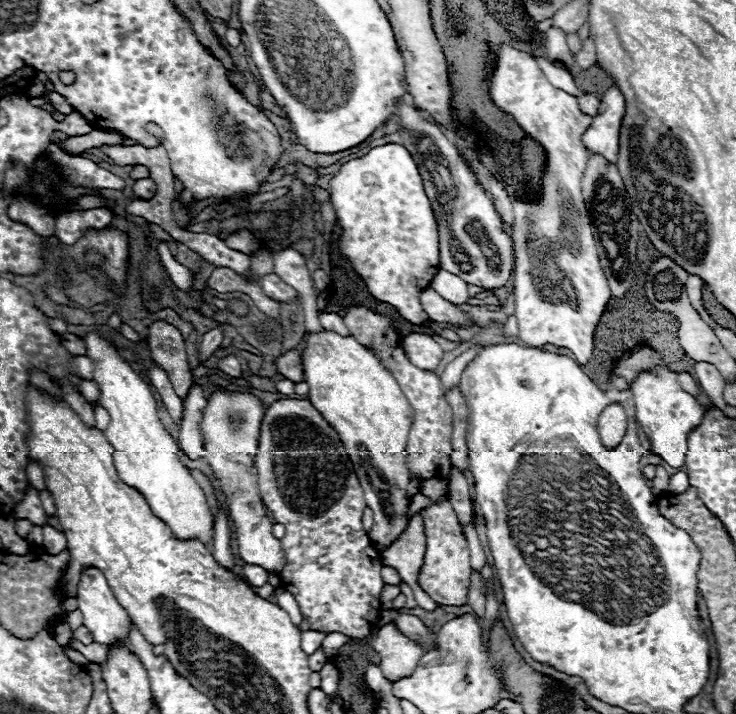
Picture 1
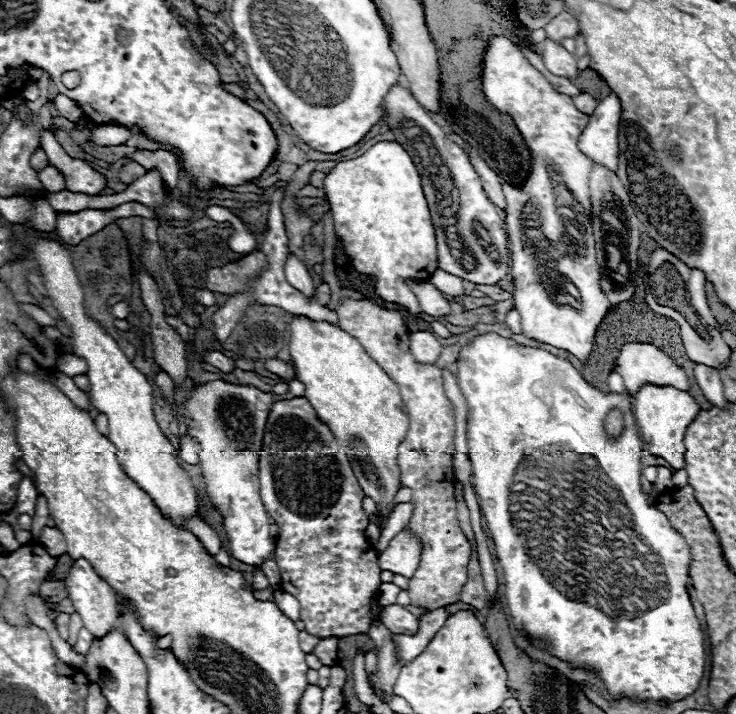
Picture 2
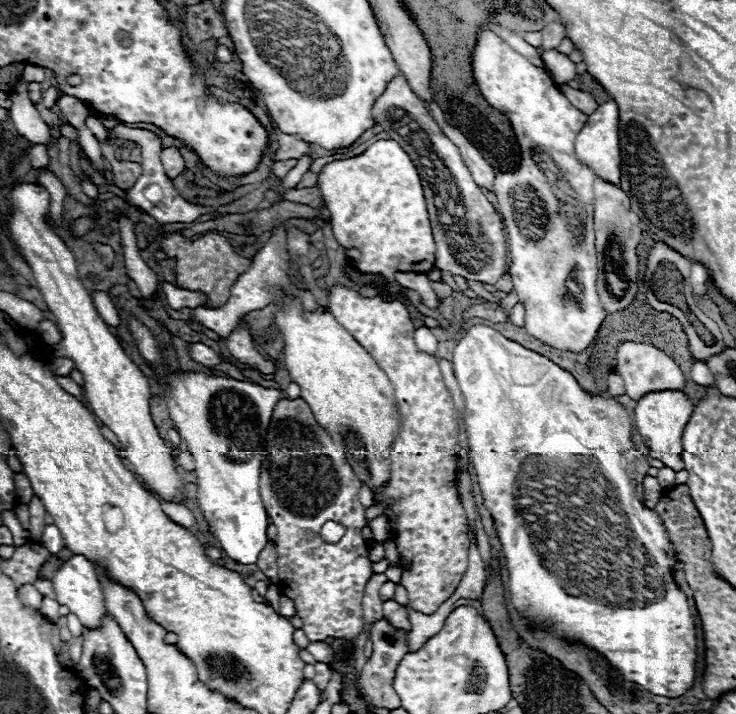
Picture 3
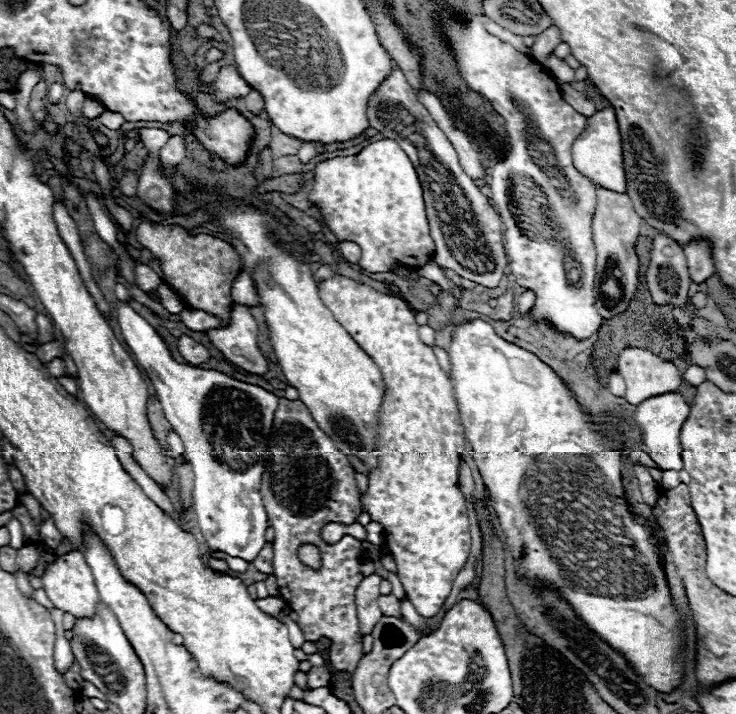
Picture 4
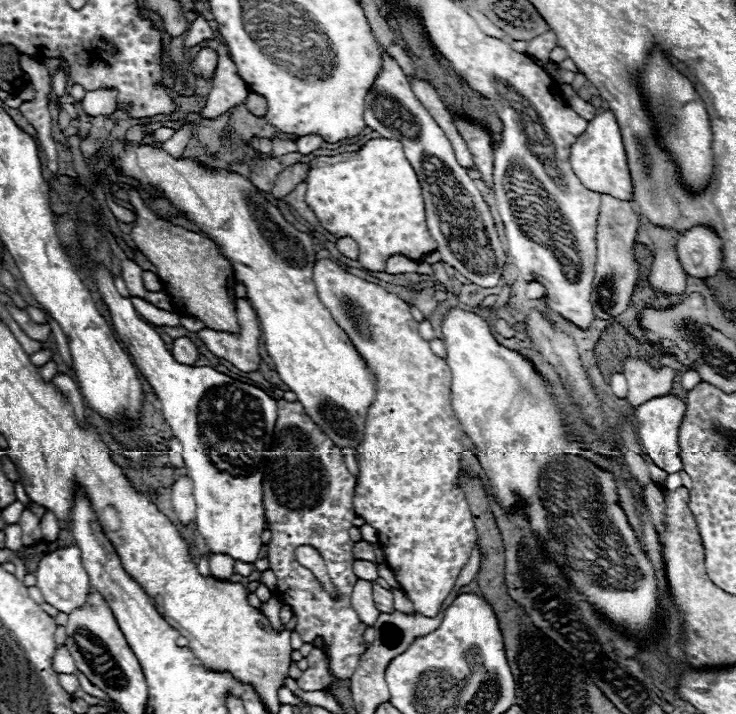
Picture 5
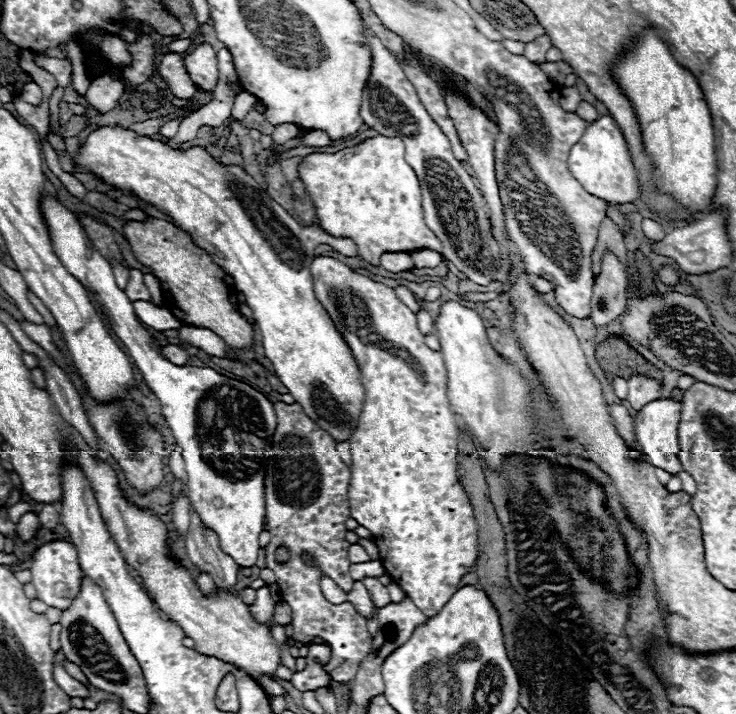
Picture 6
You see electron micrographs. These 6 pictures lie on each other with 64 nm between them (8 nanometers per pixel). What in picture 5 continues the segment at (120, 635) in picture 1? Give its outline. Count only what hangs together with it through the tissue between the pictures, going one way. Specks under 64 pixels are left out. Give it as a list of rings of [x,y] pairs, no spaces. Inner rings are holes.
[[[78,546],[58,548],[58,550],[52,550],[52,552],[46,552],[40,558],[34,576],[36,576],[36,588],[40,588],[44,600],[50,606],[54,606],[56,610],[66,612],[66,614],[70,614],[76,606],[80,606],[86,600],[86,594],[90,590],[90,578],[86,574],[84,566],[82,566]]]

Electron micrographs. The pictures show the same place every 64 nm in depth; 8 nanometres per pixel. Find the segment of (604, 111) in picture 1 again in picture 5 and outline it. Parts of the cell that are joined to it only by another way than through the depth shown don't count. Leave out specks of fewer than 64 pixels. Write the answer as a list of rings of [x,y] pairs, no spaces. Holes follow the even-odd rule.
[[[610,110],[598,114],[596,118],[592,118],[588,122],[588,128],[584,130],[584,134],[570,148],[570,166],[588,190],[598,192],[598,194],[608,194],[618,200],[632,202],[634,186],[632,186],[632,178],[630,178],[628,158],[626,158],[626,150],[624,150],[618,122]]]

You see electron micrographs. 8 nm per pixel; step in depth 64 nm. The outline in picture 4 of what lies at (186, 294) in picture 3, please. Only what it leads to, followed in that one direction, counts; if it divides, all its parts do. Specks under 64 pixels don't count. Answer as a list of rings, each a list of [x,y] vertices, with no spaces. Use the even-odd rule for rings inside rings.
[[[160,286],[160,288],[156,290],[156,296],[158,296],[160,304],[166,306],[166,310],[168,310],[170,314],[180,314],[180,312],[186,308],[186,304],[180,300],[180,296],[178,296],[170,286]]]

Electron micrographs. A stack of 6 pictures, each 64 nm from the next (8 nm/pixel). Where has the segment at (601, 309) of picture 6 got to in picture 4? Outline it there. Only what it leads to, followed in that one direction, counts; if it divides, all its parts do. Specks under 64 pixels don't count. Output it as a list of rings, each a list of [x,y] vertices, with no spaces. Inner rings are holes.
[[[596,188],[596,194],[598,194],[598,206],[596,206],[596,216],[594,216],[594,224],[592,224],[592,228],[594,228],[594,244],[596,244],[596,252],[598,252],[598,262],[596,262],[596,290],[600,288],[600,294],[594,294],[596,296],[596,310],[598,310],[598,314],[602,316],[602,318],[606,318],[606,320],[610,320],[612,316],[616,316],[616,314],[620,314],[620,312],[624,312],[626,308],[628,308],[628,304],[630,304],[630,300],[632,300],[632,296],[634,296],[634,292],[636,292],[636,286],[638,286],[638,256],[636,256],[636,250],[634,250],[634,244],[636,244],[636,240],[638,240],[638,236],[640,236],[640,216],[634,212],[634,208],[632,208],[632,202],[630,202],[630,198],[626,196],[626,194],[616,194],[616,192],[610,192],[610,190],[604,190],[604,188]],[[610,282],[610,286],[614,286],[616,284],[616,292],[618,292],[618,296],[612,296],[612,294],[608,294],[608,290],[604,288],[604,284],[608,284]]]

